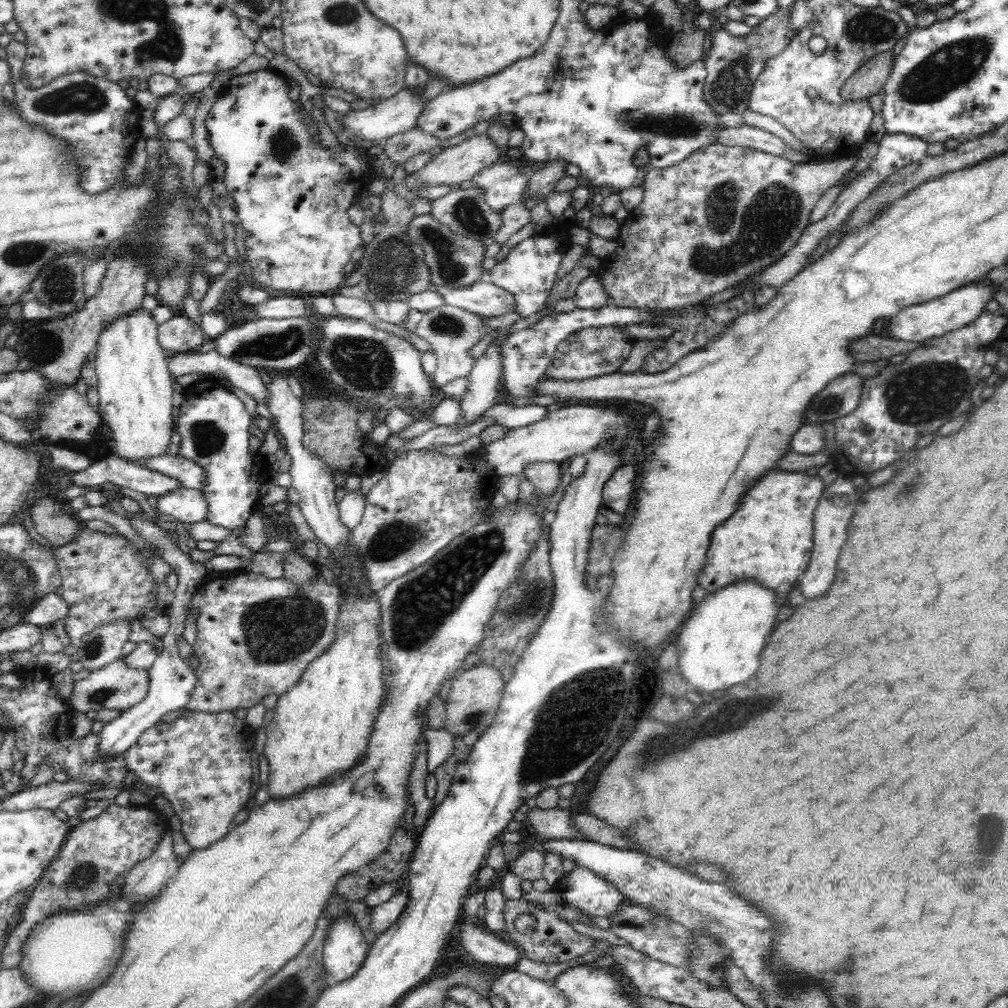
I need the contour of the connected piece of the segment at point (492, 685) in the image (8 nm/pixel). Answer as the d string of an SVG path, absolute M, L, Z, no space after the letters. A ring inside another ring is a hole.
M481 664L477 667L464 670L451 682L446 707L446 726L450 734L455 737L474 733L477 738L492 724L497 715L497 707L500 704L505 686L500 671L495 666Z

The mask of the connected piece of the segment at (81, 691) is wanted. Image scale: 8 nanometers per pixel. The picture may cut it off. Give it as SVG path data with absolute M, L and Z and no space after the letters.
M122 658L108 663L106 666L90 671L90 676L86 680L76 681L68 698L71 708L78 712L88 712L90 710L116 709L127 710L137 702L147 696L149 688L148 671L136 670L129 667Z

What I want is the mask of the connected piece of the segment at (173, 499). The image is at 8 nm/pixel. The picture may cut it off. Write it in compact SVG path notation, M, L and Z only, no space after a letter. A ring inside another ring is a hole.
M176 487L154 498L153 504L165 519L196 524L206 518L206 499L200 489Z

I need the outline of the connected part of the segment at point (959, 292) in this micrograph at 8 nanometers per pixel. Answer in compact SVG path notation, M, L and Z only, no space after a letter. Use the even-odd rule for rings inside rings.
M984 283L957 287L956 290L944 294L944 296L900 310L894 317L882 322L876 331L888 339L917 343L944 336L946 333L966 326L968 322L972 322L974 318L978 317L985 309L987 302L993 299L996 289L994 286Z

